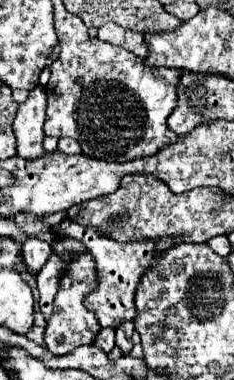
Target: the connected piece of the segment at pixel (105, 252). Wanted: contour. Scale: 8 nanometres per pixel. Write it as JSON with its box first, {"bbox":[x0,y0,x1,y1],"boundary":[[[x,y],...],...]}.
{"bbox":[57,218,158,329],"boundary":[[[69,218],[62,221],[57,228],[60,236],[68,236],[81,241],[98,263],[96,269],[98,269],[100,283],[98,283],[98,289],[90,293],[90,297],[86,299],[86,307],[96,313],[100,325],[116,329],[124,321],[134,321],[138,317],[136,305],[134,305],[134,293],[136,293],[138,281],[142,273],[150,267],[150,261],[158,255],[154,253],[154,247],[150,245],[150,241],[118,243],[108,237],[102,237],[94,227],[83,227]]]}

